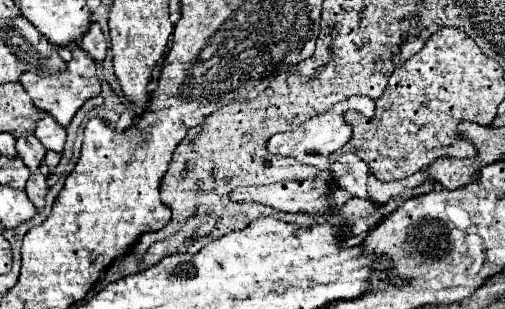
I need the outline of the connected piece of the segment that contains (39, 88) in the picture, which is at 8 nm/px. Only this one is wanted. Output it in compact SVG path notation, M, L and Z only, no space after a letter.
M71 45L71 51L73 51L73 59L67 63L67 71L63 71L59 75L51 75L51 77L43 77L43 79L35 73L23 73L21 75L21 85L25 87L27 95L33 99L37 109L53 115L53 119L63 127L67 127L71 123L77 109L87 99L97 97L101 93L101 83L99 83L99 77L97 77L95 61L77 45Z

